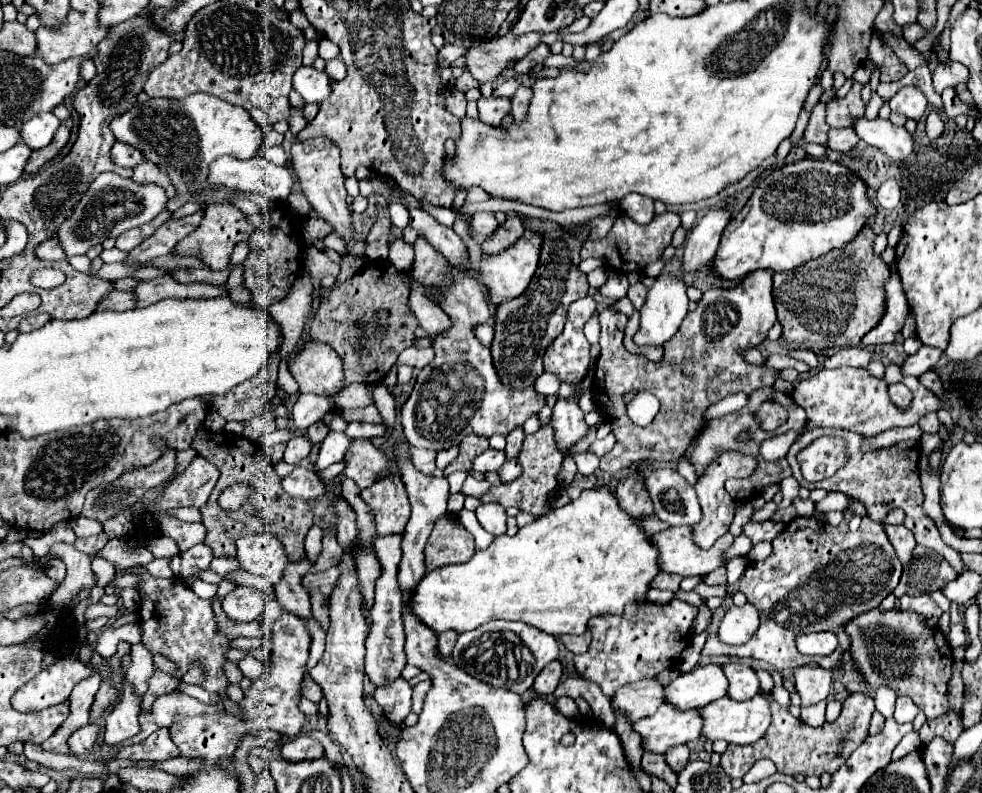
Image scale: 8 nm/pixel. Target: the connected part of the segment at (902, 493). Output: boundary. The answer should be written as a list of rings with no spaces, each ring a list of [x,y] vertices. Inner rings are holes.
[[[833,429],[831,434],[841,435],[846,440],[846,454],[850,458],[832,478],[824,480],[824,488],[830,492],[844,492],[846,496],[850,496],[854,500],[864,502],[868,515],[875,522],[882,523],[884,516],[890,510],[902,508],[906,514],[904,524],[908,526],[908,530],[912,530],[916,542],[920,546],[936,550],[938,554],[942,554],[950,562],[950,566],[956,572],[962,572],[964,564],[960,560],[960,554],[954,548],[950,548],[948,544],[944,544],[934,520],[928,518],[922,510],[924,492],[920,488],[920,478],[918,478],[918,456],[920,456],[918,442],[910,440],[906,444],[896,444],[896,446],[878,450],[878,452],[863,453],[861,447],[866,437],[842,429]]]

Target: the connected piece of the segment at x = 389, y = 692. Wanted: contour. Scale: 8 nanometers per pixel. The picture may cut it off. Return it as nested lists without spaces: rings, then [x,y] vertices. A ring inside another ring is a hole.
[[[398,678],[388,686],[378,686],[374,692],[374,700],[384,710],[388,722],[404,724],[404,718],[410,714],[412,706],[412,686],[404,678]]]

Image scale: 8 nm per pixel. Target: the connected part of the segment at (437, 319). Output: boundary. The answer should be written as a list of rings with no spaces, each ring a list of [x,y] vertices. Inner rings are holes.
[[[412,280],[412,294],[410,294],[410,308],[414,310],[420,326],[430,332],[430,334],[438,334],[450,328],[450,318],[440,310],[440,306],[432,304],[430,300],[426,300],[422,286],[418,282]]]

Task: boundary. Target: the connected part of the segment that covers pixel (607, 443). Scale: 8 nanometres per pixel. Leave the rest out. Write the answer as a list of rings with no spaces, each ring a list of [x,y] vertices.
[[[608,434],[608,438],[604,438],[604,440],[596,440],[594,444],[592,444],[592,452],[596,452],[600,458],[604,456],[604,454],[608,454],[610,450],[612,450],[612,446],[614,446],[614,436],[612,434]]]

